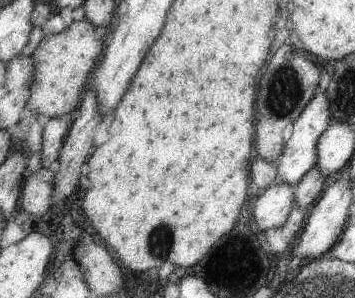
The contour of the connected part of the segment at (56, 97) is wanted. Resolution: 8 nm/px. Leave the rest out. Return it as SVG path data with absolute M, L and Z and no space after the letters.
M75 21L56 35L45 35L32 53L34 81L26 108L49 118L69 116L85 96L85 84L103 52L103 42L97 38L94 23Z

